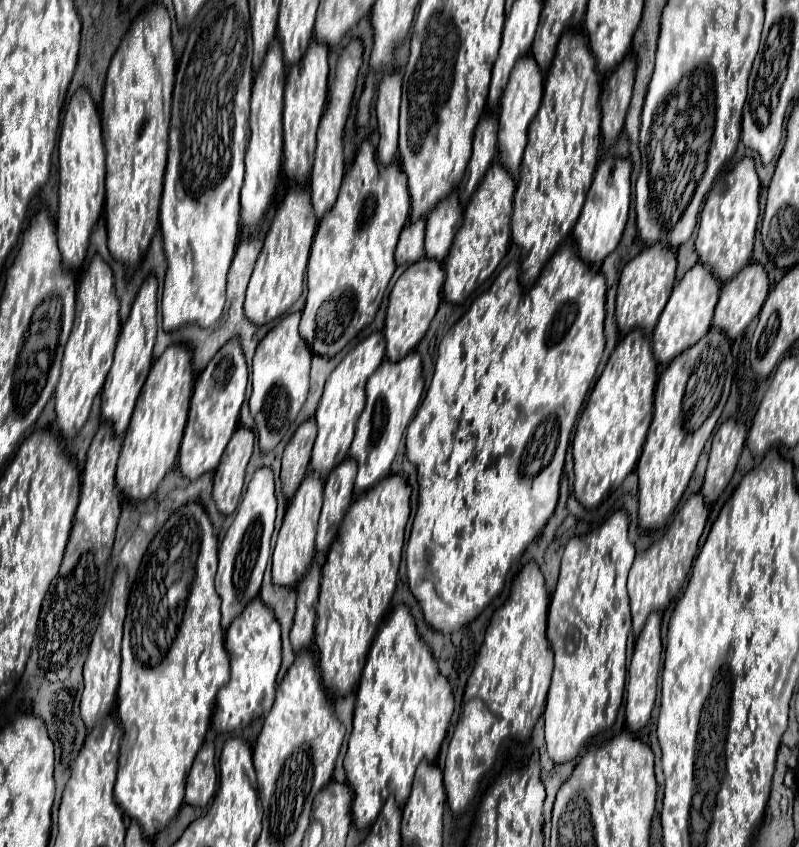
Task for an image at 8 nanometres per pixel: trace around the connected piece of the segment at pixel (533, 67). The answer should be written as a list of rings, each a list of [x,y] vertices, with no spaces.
[[[525,55],[523,59],[517,61],[517,67],[513,67],[513,75],[509,77],[509,83],[499,103],[499,157],[513,177],[517,177],[519,173],[523,149],[527,145],[527,127],[541,105],[541,97],[543,97],[543,73],[537,67],[535,59],[531,55]]]

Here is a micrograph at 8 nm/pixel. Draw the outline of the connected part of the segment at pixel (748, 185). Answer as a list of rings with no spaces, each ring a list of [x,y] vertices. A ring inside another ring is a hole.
[[[743,157],[735,165],[729,177],[715,181],[699,217],[695,249],[699,253],[699,261],[707,263],[719,281],[729,281],[751,261],[757,217],[759,217],[759,179],[753,167],[753,159]]]

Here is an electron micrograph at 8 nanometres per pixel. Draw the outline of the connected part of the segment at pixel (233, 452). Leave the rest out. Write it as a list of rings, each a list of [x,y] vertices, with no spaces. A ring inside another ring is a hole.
[[[239,425],[221,457],[219,467],[215,469],[213,499],[223,515],[231,515],[239,503],[245,481],[245,467],[249,463],[251,451],[253,451],[253,433],[251,429]]]

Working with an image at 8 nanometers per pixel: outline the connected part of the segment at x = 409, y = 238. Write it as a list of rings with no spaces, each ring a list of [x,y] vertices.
[[[425,219],[409,221],[399,237],[395,249],[395,263],[397,265],[411,265],[423,257],[423,239],[425,239]]]

